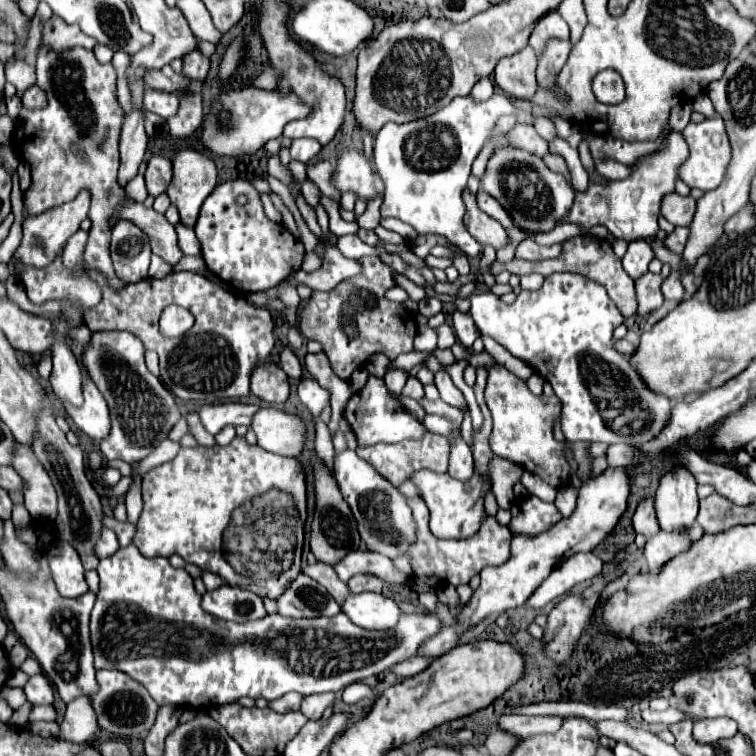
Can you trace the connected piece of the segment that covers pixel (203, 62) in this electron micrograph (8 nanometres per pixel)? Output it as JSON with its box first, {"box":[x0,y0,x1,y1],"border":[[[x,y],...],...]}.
{"box":[183,52,209,84],"border":[[[191,52],[187,58],[183,58],[183,74],[185,78],[203,84],[207,80],[209,72],[209,58],[205,58],[201,52]]]}

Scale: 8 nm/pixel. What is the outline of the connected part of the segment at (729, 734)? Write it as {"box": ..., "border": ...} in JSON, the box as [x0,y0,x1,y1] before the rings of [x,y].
{"box":[693,718,737,744],"border":[[[711,718],[695,720],[693,738],[701,744],[711,744],[723,738],[733,738],[737,734],[737,722],[731,718]]]}

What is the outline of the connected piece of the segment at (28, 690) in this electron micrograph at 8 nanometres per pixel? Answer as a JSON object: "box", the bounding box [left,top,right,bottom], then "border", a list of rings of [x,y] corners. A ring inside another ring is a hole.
{"box":[23,674,53,706],"border":[[[43,674],[31,676],[23,690],[27,694],[27,700],[35,706],[37,704],[53,704],[53,688],[51,688],[49,680]]]}

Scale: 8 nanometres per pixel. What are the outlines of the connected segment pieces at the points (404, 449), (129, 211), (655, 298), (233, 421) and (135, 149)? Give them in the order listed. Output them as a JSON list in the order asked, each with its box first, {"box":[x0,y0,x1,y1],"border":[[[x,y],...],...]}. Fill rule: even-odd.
[{"box":[357,432,449,484],"border":[[[425,432],[421,440],[403,440],[399,444],[375,444],[367,448],[357,448],[359,458],[367,460],[379,474],[383,474],[393,484],[403,484],[411,480],[411,476],[419,470],[431,472],[447,472],[449,468],[449,440],[441,434]]]},{"box":[119,202,183,266],"border":[[[129,202],[121,210],[119,218],[127,218],[127,220],[135,222],[137,226],[141,226],[143,232],[147,232],[147,236],[151,240],[153,254],[159,254],[159,258],[163,258],[169,266],[175,266],[183,258],[183,252],[181,252],[179,242],[177,242],[175,226],[169,224],[153,208],[145,208],[141,204],[131,206],[131,202]]]},{"box":[635,272,663,316],"border":[[[649,272],[649,274],[645,274],[643,278],[639,278],[635,282],[637,282],[637,300],[639,300],[637,316],[647,316],[653,310],[661,308],[661,304],[663,304],[661,282],[663,282],[663,278]]]},{"box":[199,402,259,434],"border":[[[227,402],[227,404],[207,404],[199,410],[203,426],[217,434],[223,426],[249,426],[255,412],[259,410],[257,404],[243,404],[243,402]]]},{"box":[117,110,147,186],"border":[[[133,110],[123,120],[123,130],[119,138],[119,154],[121,154],[121,168],[117,176],[119,186],[127,186],[131,178],[135,178],[139,164],[143,162],[143,154],[147,150],[147,134],[143,128],[143,114]]]}]

